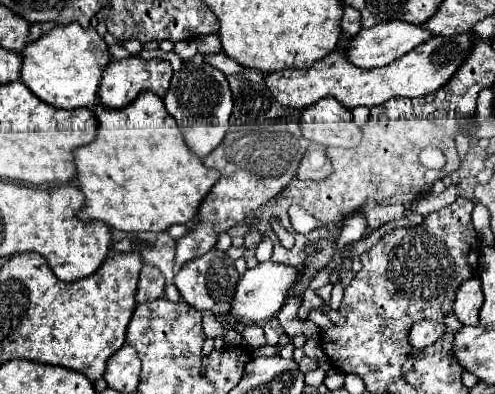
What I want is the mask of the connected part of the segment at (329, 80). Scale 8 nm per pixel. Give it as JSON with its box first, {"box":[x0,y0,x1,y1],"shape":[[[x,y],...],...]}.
{"box":[266,33,472,109],"shape":[[[468,33],[452,37],[432,37],[430,41],[412,49],[404,57],[398,57],[396,61],[384,67],[372,69],[360,69],[352,65],[346,55],[346,43],[342,41],[342,47],[336,47],[332,53],[322,57],[308,69],[302,71],[284,69],[266,73],[266,85],[280,105],[296,109],[316,105],[324,97],[338,99],[346,109],[374,107],[392,97],[424,97],[428,93],[438,91],[454,75],[454,71],[460,67],[460,63],[466,59],[470,51],[470,41],[472,37]]]}

